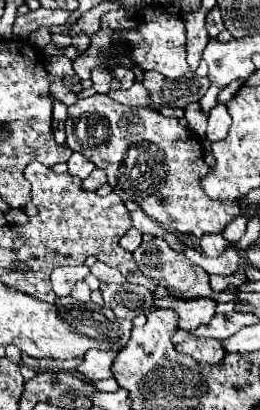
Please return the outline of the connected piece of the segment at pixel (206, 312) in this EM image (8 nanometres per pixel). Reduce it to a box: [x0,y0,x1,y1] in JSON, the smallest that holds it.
[154,297,216,331]

